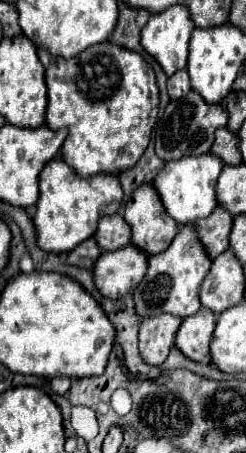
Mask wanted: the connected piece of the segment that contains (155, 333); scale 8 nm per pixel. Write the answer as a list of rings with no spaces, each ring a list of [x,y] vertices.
[[[154,315],[140,323],[140,355],[150,365],[162,365],[174,345],[182,319],[174,315]]]

